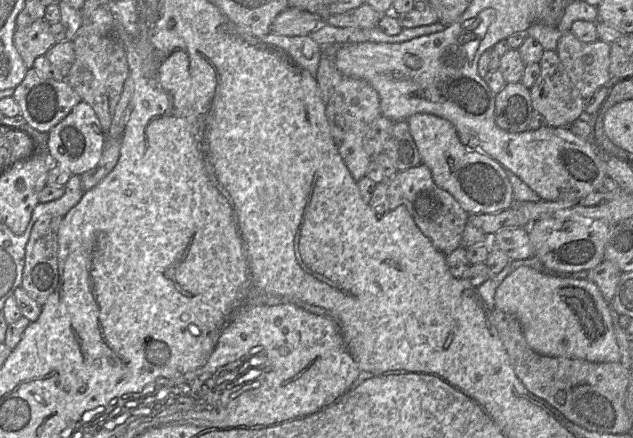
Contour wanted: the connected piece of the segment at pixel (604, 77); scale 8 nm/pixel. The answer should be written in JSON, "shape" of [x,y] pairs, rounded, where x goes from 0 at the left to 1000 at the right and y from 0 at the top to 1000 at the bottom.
{"shape":[[[900,68],[882,91],[880,126],[921,226],[967,183],[964,105],[949,91],[919,96]]]}

